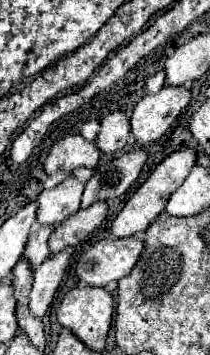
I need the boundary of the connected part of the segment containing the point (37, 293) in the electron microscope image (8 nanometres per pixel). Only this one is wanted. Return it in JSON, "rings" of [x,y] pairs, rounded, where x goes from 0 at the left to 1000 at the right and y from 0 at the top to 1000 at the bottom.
{"rings":[[[314,699],[286,715],[238,721],[200,749],[162,761],[162,800],[143,823],[143,879],[171,896],[210,896],[210,885],[229,879],[257,845],[257,828],[305,783],[305,766],[333,744],[333,721],[343,721],[343,699]]]}

